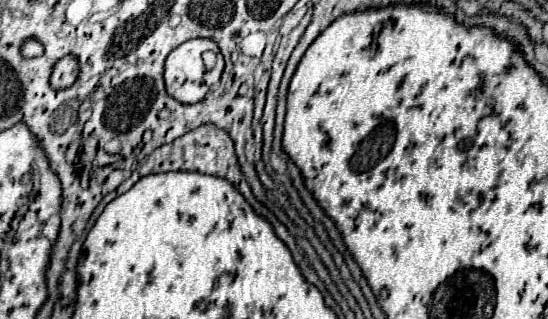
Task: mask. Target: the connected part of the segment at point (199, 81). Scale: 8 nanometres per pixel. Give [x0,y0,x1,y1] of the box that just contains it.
[164,38,224,104]

